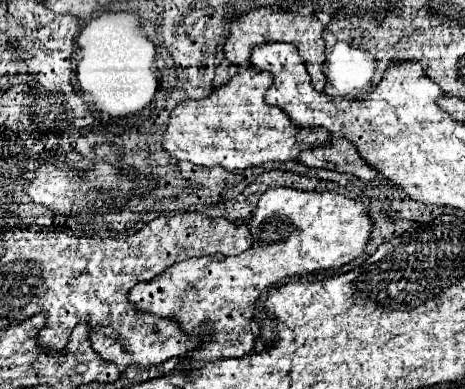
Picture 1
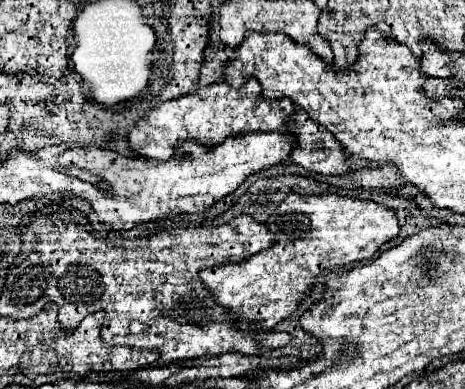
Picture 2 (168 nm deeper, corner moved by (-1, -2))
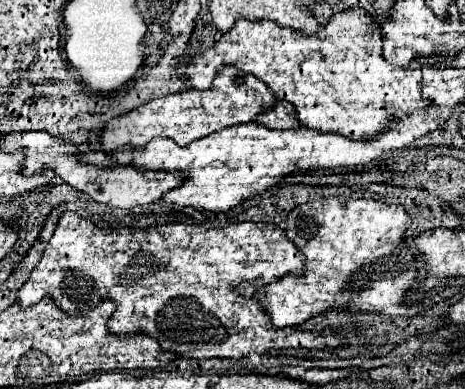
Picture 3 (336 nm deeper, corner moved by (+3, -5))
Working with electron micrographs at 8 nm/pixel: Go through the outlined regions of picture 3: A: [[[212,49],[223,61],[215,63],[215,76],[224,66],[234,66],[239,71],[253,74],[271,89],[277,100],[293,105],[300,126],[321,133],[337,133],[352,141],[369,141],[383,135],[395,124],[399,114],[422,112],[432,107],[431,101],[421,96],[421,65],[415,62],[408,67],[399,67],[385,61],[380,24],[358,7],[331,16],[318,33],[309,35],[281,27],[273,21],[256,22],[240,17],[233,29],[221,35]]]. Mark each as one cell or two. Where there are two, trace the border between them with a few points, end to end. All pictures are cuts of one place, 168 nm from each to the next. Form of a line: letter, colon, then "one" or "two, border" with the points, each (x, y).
A: one

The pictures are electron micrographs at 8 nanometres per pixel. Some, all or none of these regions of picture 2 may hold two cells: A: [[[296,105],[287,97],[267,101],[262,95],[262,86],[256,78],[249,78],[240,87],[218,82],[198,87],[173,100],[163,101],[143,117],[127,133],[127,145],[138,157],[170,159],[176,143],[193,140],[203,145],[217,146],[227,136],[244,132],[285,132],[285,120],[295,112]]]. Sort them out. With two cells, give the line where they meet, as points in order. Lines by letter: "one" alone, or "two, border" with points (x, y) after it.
A: one

